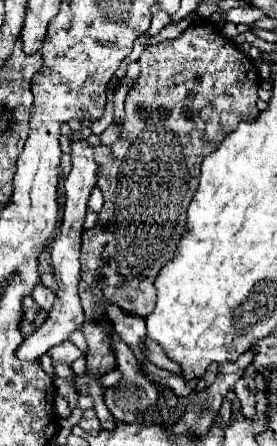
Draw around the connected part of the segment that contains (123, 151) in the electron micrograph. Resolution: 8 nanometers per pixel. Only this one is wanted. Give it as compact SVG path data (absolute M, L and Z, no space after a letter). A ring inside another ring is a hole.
M211 19L191 23L179 39L147 47L139 63L141 73L125 99L121 137L109 147L97 147L97 187L105 203L97 215L97 225L83 233L81 243L83 333L89 351L87 373L75 379L75 387L95 399L103 429L113 429L115 419L105 409L97 377L115 369L115 357L105 333L87 329L87 323L105 315L103 301L113 301L141 317L155 309L155 277L175 257L177 243L185 233L187 207L197 193L201 161L237 129L239 121L253 121L259 113L255 105L259 77L253 61ZM141 121L145 121L145 129L141 129Z

